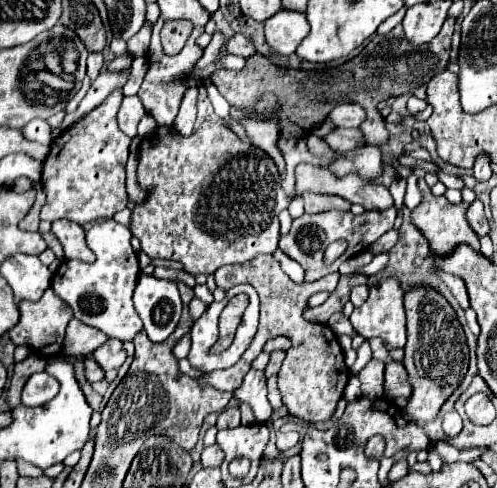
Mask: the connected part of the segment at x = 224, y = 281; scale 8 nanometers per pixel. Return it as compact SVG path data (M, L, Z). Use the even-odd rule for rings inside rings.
M258 256L254 262L238 264L238 266L222 266L216 270L216 284L222 290L230 290L234 284L252 284L260 296L260 319L258 331L249 348L242 355L240 362L234 364L234 368L210 372L198 382L210 384L218 390L230 390L242 386L242 380L246 372L250 370L251 363L263 350L268 339L275 336L286 336L290 338L292 346L286 352L284 364L278 372L278 388L282 394L282 402L288 408L292 416L298 416L306 422L326 422L336 410L338 400L342 398L342 392L348 384L348 366L344 364L342 348L332 334L332 330L326 324L308 322L302 318L304 304L313 293L322 291L333 292L338 285L340 274L328 274L320 278L318 282L294 284L284 270L280 268L280 262L274 260L274 256Z

